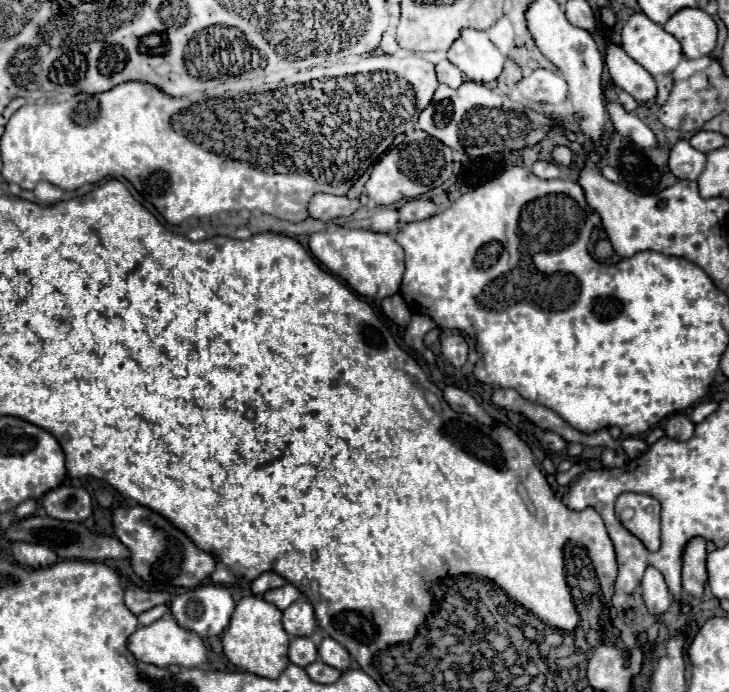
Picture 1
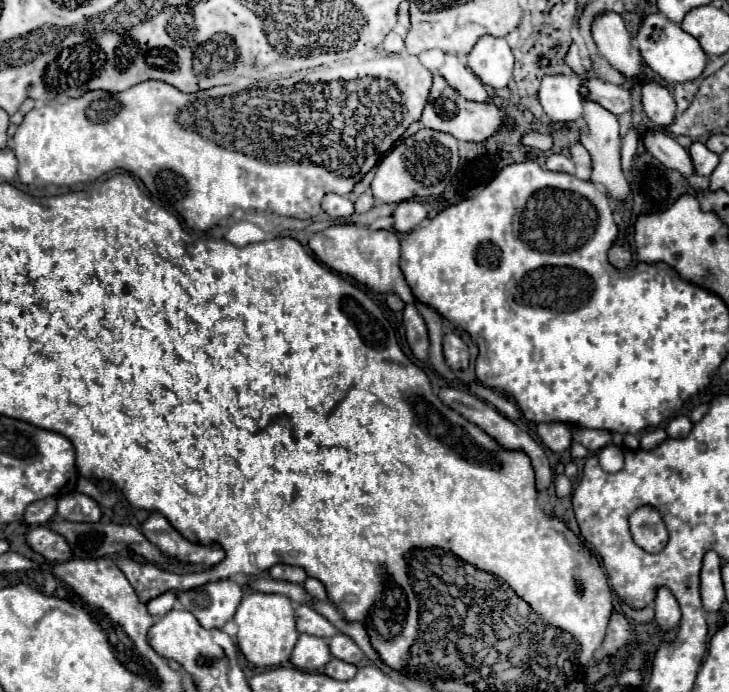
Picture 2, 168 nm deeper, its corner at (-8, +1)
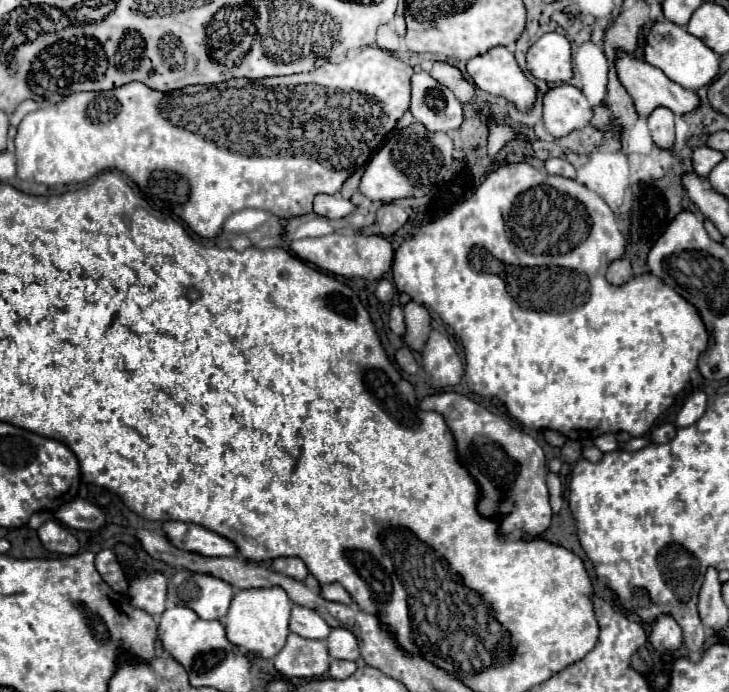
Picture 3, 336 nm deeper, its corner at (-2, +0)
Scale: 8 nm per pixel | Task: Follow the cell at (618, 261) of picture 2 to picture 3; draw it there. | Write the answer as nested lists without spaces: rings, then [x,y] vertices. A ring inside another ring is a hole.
[[[626,259],[614,261],[614,263],[608,267],[606,279],[608,279],[608,283],[612,283],[612,285],[628,283],[628,281],[632,279],[632,267],[630,267],[630,261],[626,261]]]

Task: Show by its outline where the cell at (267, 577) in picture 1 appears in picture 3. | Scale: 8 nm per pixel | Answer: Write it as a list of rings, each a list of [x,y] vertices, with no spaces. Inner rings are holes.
[[[278,557],[278,559],[274,559],[272,569],[282,575],[288,575],[292,579],[298,579],[298,581],[304,581],[308,575],[306,563],[298,557]]]

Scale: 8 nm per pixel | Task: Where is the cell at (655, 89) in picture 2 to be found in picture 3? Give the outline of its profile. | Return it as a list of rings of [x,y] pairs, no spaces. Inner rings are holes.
[[[658,107],[648,117],[648,129],[652,133],[652,139],[656,147],[660,149],[674,149],[676,137],[674,137],[674,113],[666,107]]]

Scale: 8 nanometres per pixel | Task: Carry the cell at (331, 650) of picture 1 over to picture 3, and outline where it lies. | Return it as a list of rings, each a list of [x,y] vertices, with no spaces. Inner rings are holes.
[[[338,627],[338,629],[332,629],[330,637],[326,639],[326,645],[328,645],[328,651],[334,659],[348,659],[348,661],[356,661],[360,657],[360,651],[358,651],[358,641],[356,637]]]

